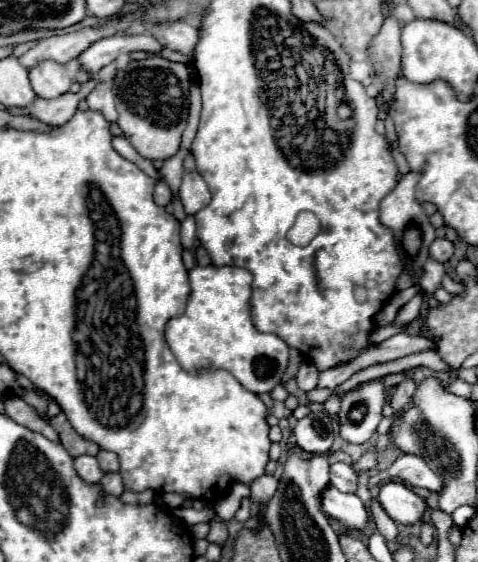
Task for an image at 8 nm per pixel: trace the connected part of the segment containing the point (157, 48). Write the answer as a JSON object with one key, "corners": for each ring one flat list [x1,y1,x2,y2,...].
{"corners":[[135,34,135,36,111,36,101,38,95,44,91,44,87,50,83,50,75,62,81,70,87,74,97,74,103,66,113,62,119,54,133,52,133,50,149,50,149,52,161,52,161,44,149,36,149,34]]}

